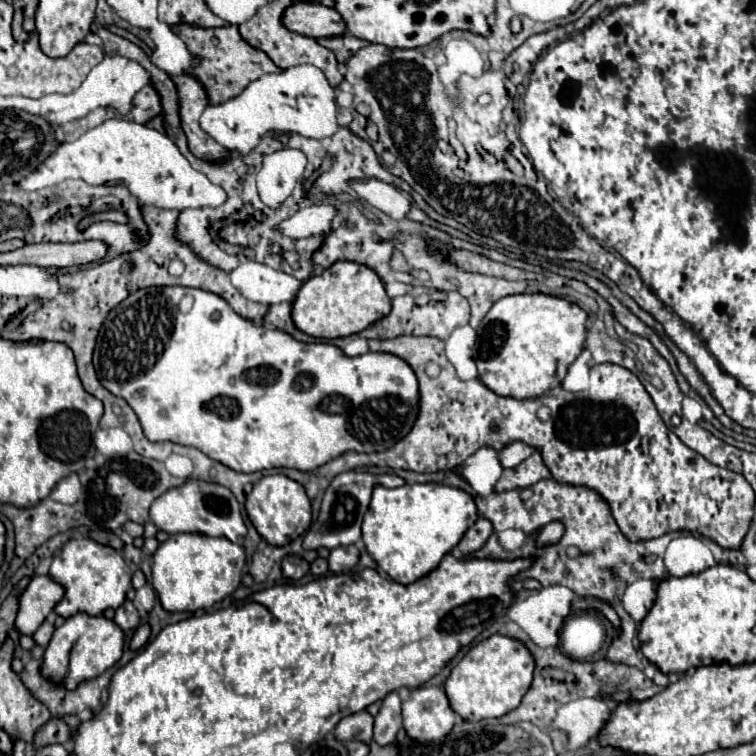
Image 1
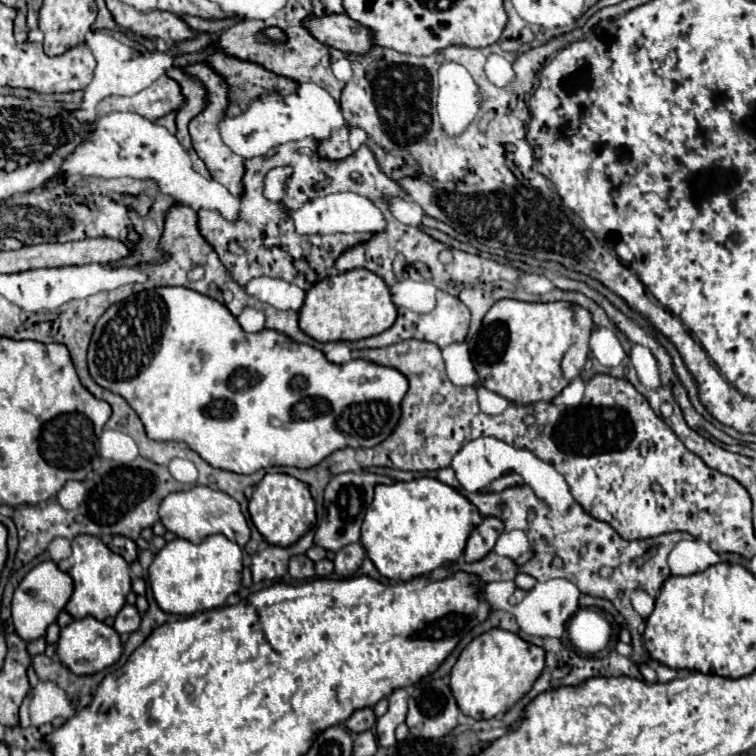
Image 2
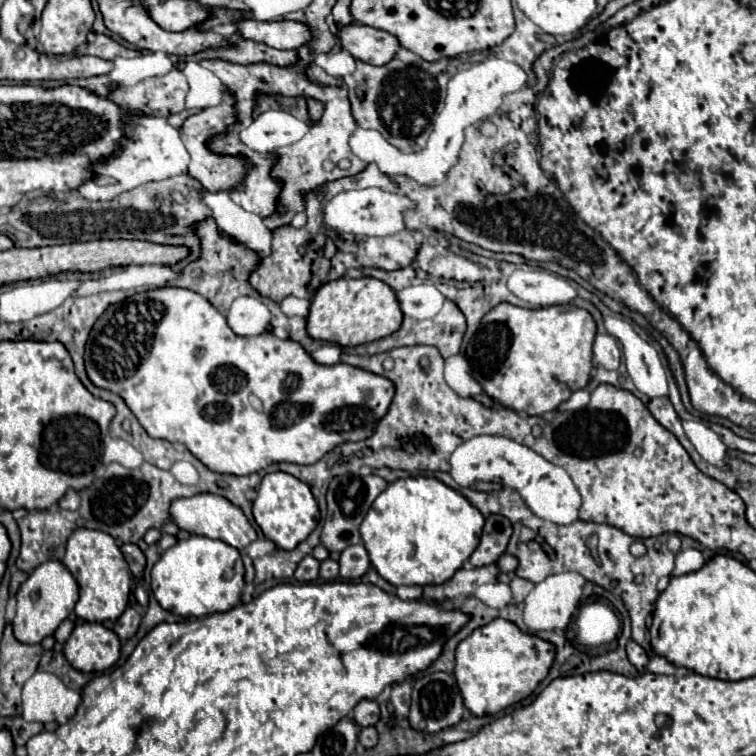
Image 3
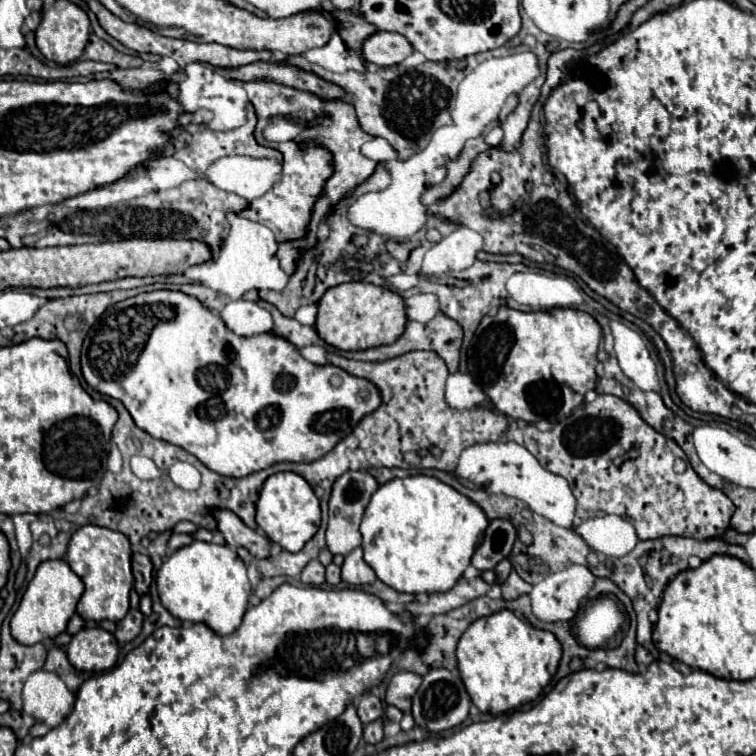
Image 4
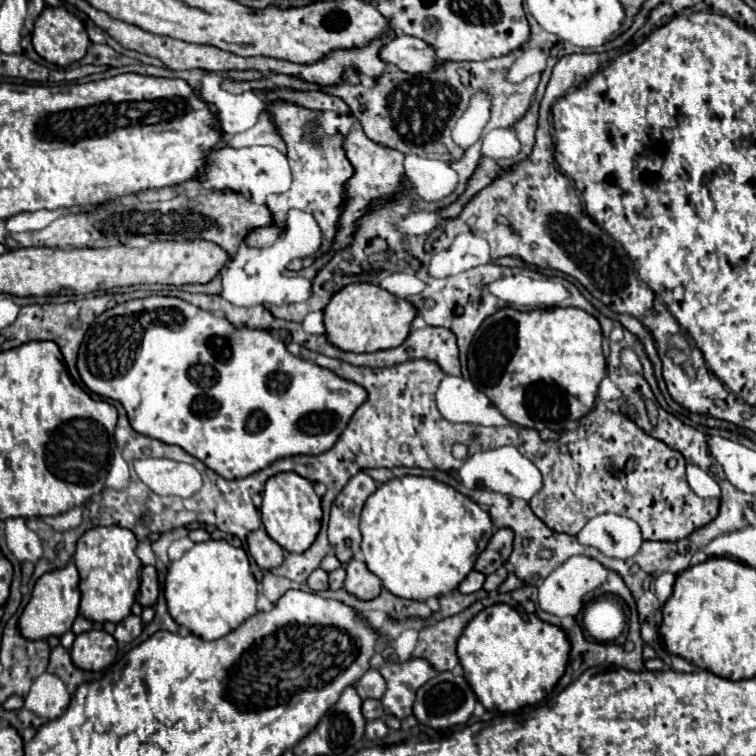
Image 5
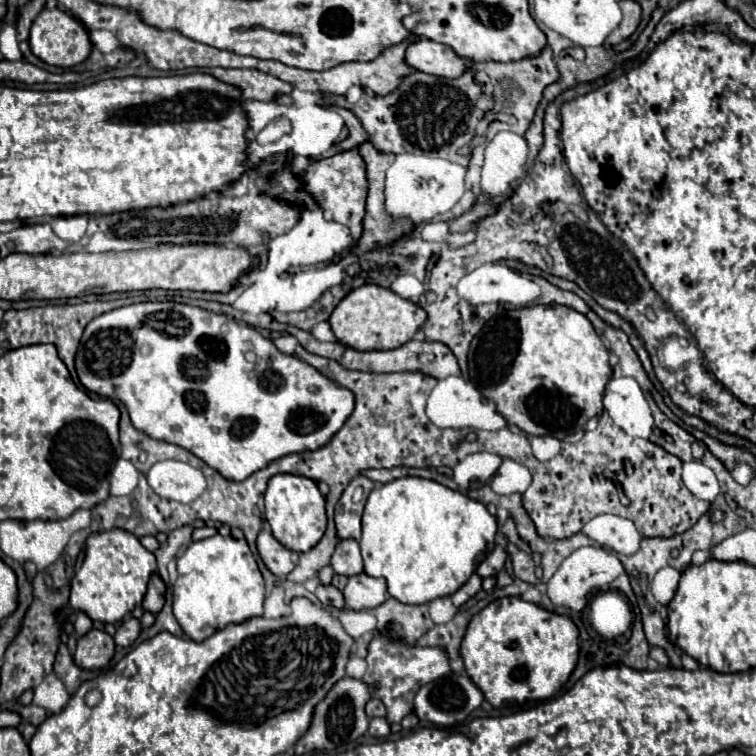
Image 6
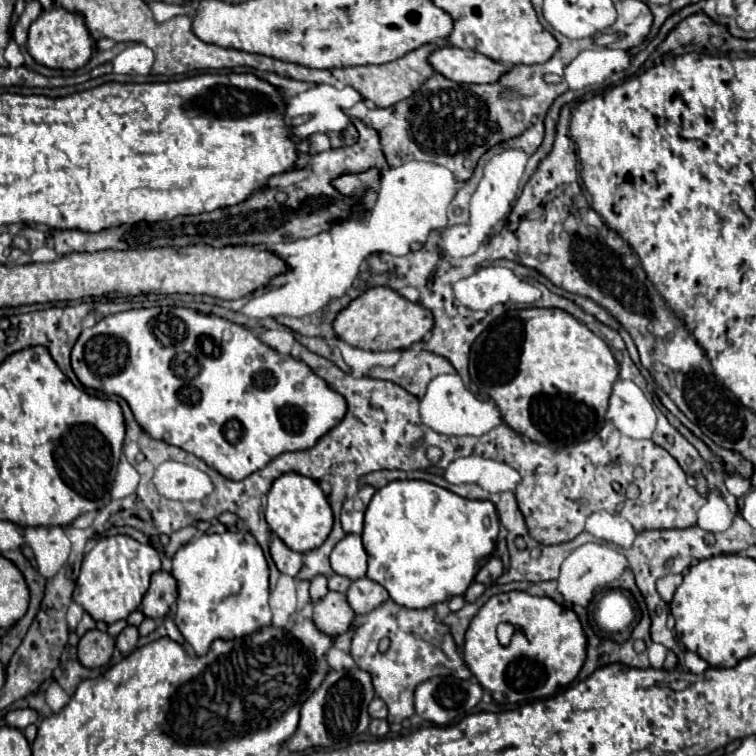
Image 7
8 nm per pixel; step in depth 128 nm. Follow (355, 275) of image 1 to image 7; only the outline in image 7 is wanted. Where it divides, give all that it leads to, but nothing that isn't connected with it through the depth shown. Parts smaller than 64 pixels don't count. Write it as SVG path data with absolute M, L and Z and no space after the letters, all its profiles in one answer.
M370 288L362 296L350 302L336 320L334 332L340 340L354 348L372 350L372 352L388 352L388 350L404 350L416 342L422 342L424 336L432 330L432 312L422 304L414 304L400 296L392 288Z

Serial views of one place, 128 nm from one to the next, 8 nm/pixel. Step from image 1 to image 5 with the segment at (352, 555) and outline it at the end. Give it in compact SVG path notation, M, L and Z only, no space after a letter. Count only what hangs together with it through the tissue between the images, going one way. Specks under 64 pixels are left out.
M352 558L346 566L346 580L344 580L344 590L360 600L374 600L376 596L380 596L382 584L380 578L374 576L372 572L368 572L366 564L362 560Z

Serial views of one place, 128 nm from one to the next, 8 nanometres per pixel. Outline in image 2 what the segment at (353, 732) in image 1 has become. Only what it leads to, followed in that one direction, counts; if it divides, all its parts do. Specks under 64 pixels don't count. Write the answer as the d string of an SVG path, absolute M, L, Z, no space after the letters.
M360 708L346 720L346 728L356 734L370 730L374 724L376 724L376 714L372 708Z

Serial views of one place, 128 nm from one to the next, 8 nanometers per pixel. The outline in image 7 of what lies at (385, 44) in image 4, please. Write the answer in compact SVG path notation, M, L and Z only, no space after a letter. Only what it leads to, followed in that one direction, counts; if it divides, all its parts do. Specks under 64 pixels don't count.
M452 46L440 48L430 54L428 60L436 72L464 84L494 84L504 72L508 72L508 68L512 68L510 64L496 62L484 54Z

